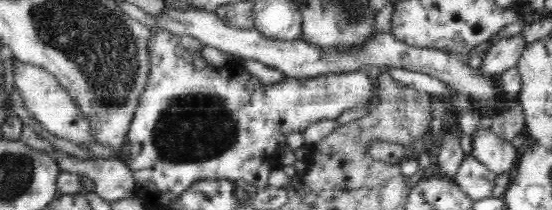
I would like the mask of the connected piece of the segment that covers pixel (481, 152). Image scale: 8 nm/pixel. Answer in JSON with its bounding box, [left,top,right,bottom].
[473,128,520,175]

